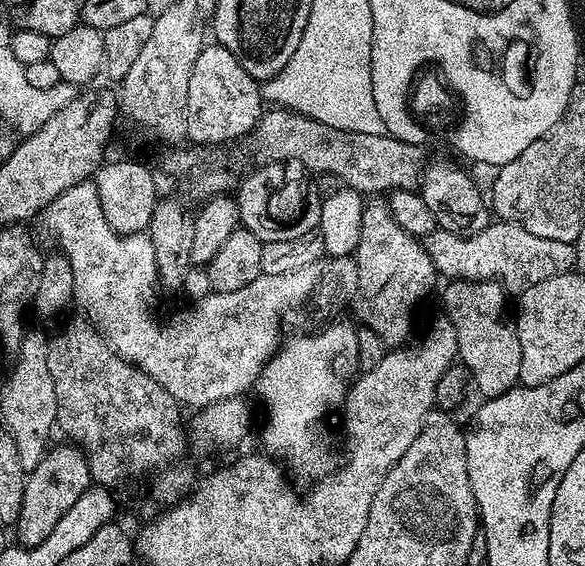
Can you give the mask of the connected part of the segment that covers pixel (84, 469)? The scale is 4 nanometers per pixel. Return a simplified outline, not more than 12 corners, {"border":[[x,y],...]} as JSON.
{"border":[[75,444],[26,475],[18,541],[36,546],[93,484]]}

